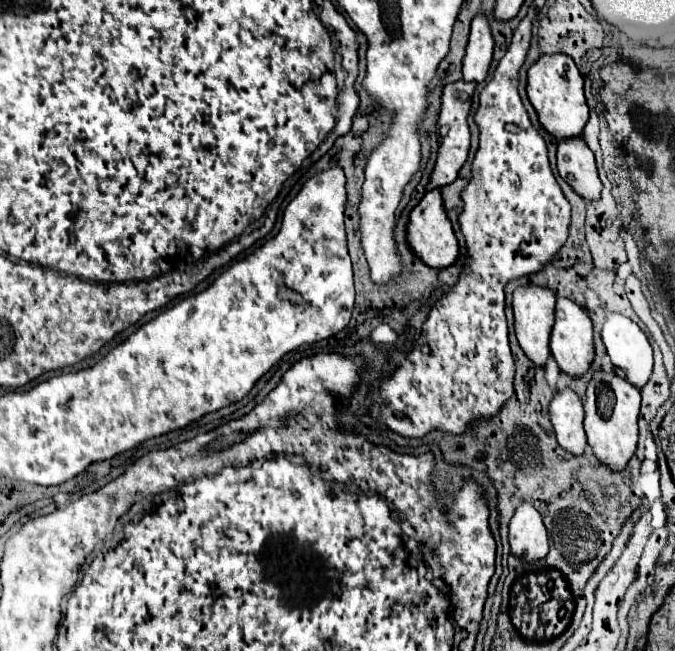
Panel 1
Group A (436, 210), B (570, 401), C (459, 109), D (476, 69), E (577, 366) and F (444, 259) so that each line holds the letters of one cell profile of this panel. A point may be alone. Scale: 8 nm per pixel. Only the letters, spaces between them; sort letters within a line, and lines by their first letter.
A F
B
C
D
E

